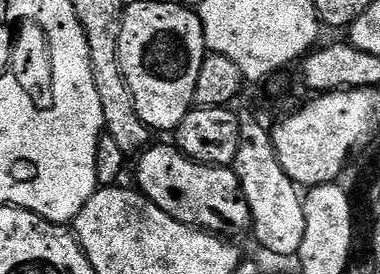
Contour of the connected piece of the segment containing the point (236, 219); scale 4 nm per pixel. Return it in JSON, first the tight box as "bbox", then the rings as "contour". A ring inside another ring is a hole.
{"bbox":[136,144,251,236],"contour":[[[173,144],[150,145],[141,151],[136,162],[136,189],[175,220],[218,236],[241,234],[245,229],[245,232],[250,229],[251,212],[239,178],[232,168],[193,162]]]}

